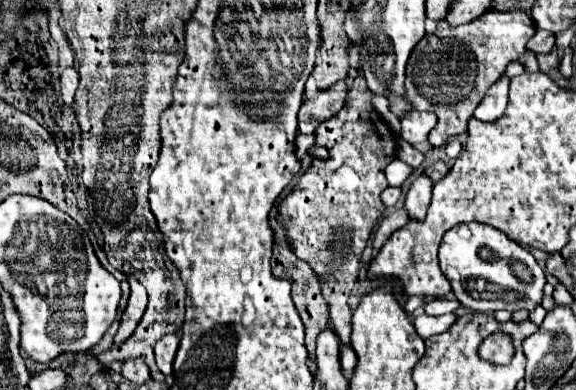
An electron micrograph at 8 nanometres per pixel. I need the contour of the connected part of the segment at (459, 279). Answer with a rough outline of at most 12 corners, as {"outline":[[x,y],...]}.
{"outline":[[488,224],[448,230],[440,266],[474,312],[534,310],[544,270]]}

